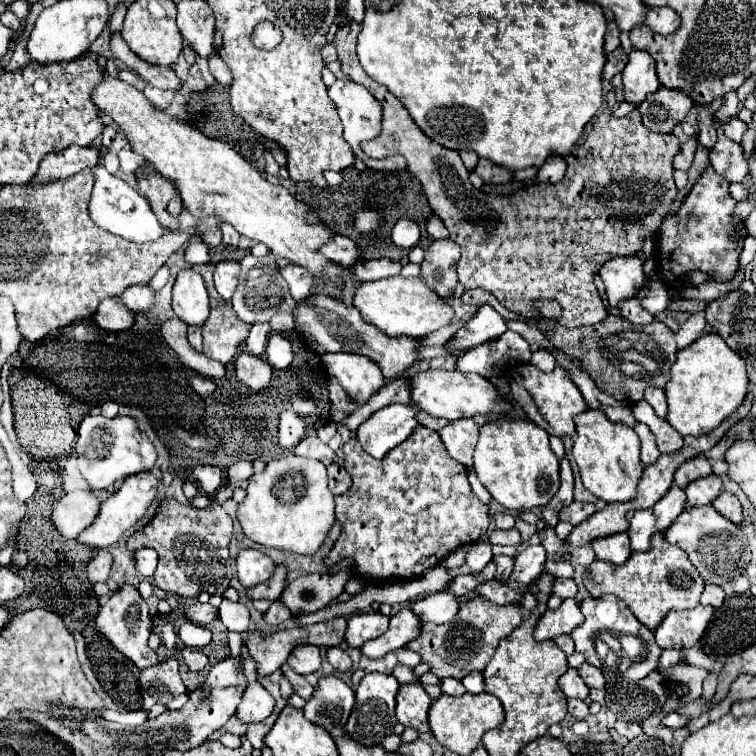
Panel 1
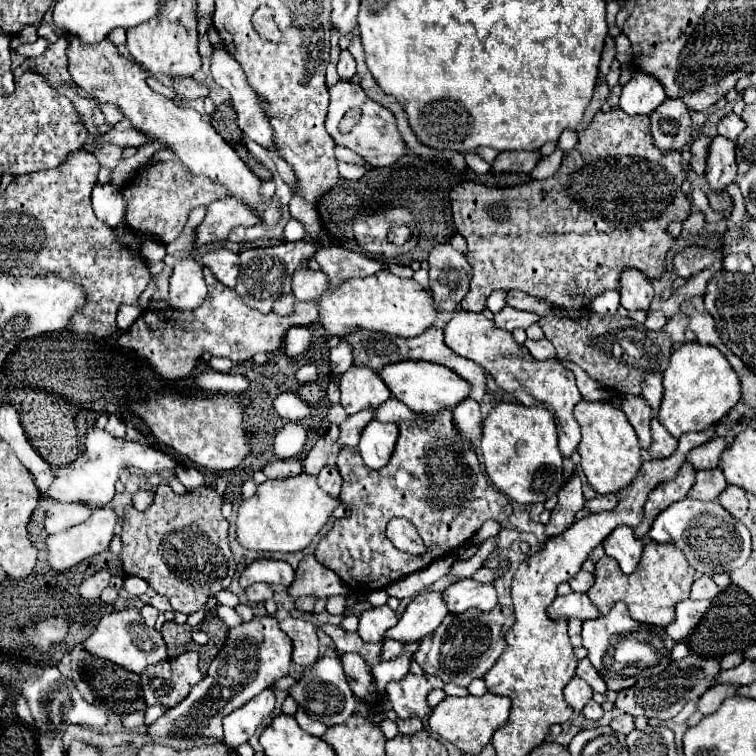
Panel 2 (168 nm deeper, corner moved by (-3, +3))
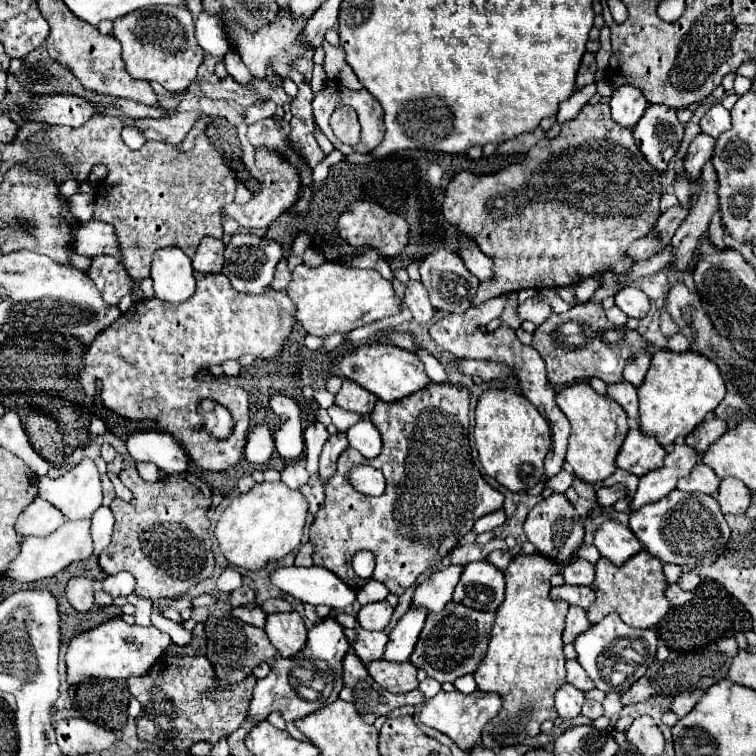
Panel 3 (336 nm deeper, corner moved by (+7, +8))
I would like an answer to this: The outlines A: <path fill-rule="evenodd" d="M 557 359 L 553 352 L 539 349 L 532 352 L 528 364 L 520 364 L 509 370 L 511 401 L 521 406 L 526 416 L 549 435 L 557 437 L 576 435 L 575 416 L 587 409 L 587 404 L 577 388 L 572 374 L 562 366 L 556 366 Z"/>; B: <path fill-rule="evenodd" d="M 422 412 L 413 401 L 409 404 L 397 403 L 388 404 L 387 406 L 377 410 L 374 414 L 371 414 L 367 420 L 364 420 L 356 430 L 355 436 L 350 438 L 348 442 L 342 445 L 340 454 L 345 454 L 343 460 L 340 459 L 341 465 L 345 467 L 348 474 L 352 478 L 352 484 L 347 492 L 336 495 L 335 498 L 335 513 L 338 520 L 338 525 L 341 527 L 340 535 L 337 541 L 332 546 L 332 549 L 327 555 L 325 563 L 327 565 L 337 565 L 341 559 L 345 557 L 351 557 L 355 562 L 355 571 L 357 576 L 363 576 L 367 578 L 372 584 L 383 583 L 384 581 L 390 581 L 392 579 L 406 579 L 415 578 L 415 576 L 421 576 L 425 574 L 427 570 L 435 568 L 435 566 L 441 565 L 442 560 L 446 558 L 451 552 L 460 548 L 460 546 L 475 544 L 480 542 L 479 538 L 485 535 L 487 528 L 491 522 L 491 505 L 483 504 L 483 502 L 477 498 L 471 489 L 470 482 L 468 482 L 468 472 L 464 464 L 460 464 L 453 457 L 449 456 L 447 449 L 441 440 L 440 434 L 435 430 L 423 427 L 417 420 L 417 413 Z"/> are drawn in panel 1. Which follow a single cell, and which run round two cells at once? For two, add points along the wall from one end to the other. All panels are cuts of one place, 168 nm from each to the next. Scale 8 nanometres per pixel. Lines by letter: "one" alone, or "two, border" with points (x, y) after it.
A: two, border (528, 364), (530, 363), (545, 372), (556, 367)
B: two, border (422, 425), (381, 458), (375, 458), (368, 453), (358, 443), (355, 436)

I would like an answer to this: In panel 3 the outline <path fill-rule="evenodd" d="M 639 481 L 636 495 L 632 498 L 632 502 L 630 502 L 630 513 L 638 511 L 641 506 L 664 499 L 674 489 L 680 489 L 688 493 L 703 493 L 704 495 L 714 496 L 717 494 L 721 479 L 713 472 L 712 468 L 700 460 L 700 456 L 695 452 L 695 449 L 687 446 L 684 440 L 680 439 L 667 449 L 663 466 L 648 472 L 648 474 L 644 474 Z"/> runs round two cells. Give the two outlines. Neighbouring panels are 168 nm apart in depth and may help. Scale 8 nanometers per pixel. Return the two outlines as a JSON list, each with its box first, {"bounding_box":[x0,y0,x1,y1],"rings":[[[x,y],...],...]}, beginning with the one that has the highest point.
[{"bounding_box":[629,439,700,512],"rings":[[[680,439],[667,449],[663,466],[640,477],[636,495],[630,502],[629,512],[638,511],[641,506],[652,504],[670,495],[677,489],[679,478],[688,477],[692,467],[700,461],[695,449]]]},{"bounding_box":[677,461,721,495],"rings":[[[704,461],[697,462],[692,467],[688,477],[679,478],[677,489],[688,493],[703,493],[704,495],[717,494],[721,479],[718,478]]]}]

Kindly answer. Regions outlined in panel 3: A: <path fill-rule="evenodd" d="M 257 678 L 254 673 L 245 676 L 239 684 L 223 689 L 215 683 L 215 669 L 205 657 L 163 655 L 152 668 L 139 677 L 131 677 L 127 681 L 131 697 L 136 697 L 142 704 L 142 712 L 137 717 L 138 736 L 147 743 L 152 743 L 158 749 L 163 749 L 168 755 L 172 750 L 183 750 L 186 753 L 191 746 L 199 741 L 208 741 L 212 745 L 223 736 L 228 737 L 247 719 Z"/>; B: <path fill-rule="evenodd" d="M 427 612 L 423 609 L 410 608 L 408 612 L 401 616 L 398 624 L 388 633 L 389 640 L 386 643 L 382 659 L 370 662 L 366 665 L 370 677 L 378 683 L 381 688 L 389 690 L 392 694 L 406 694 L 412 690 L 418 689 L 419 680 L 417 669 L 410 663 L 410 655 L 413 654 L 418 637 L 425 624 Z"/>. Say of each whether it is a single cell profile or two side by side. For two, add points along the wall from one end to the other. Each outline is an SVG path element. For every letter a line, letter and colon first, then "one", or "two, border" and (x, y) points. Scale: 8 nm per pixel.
A: one
B: two, border (380, 659), (395, 662), (408, 661)

